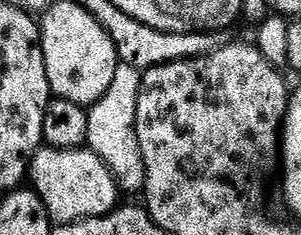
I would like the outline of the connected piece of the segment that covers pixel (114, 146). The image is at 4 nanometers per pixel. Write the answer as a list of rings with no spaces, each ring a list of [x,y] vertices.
[[[120,63],[111,83],[111,90],[89,108],[89,134],[86,147],[97,153],[101,162],[111,171],[120,193],[142,193],[145,182],[145,162],[141,158],[141,146],[137,142],[135,119],[137,118],[137,98],[143,77],[140,69]]]

